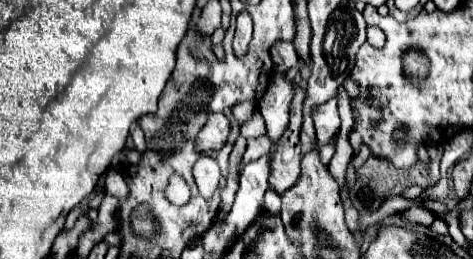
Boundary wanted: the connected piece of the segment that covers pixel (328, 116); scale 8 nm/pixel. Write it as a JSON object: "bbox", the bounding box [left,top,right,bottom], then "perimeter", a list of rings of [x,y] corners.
{"bbox":[313,92,341,144],"perimeter":[[[339,92],[331,100],[327,100],[325,104],[315,106],[313,120],[315,120],[319,144],[329,144],[339,134],[341,118],[339,118],[339,110],[337,110],[337,98],[339,98]]]}

